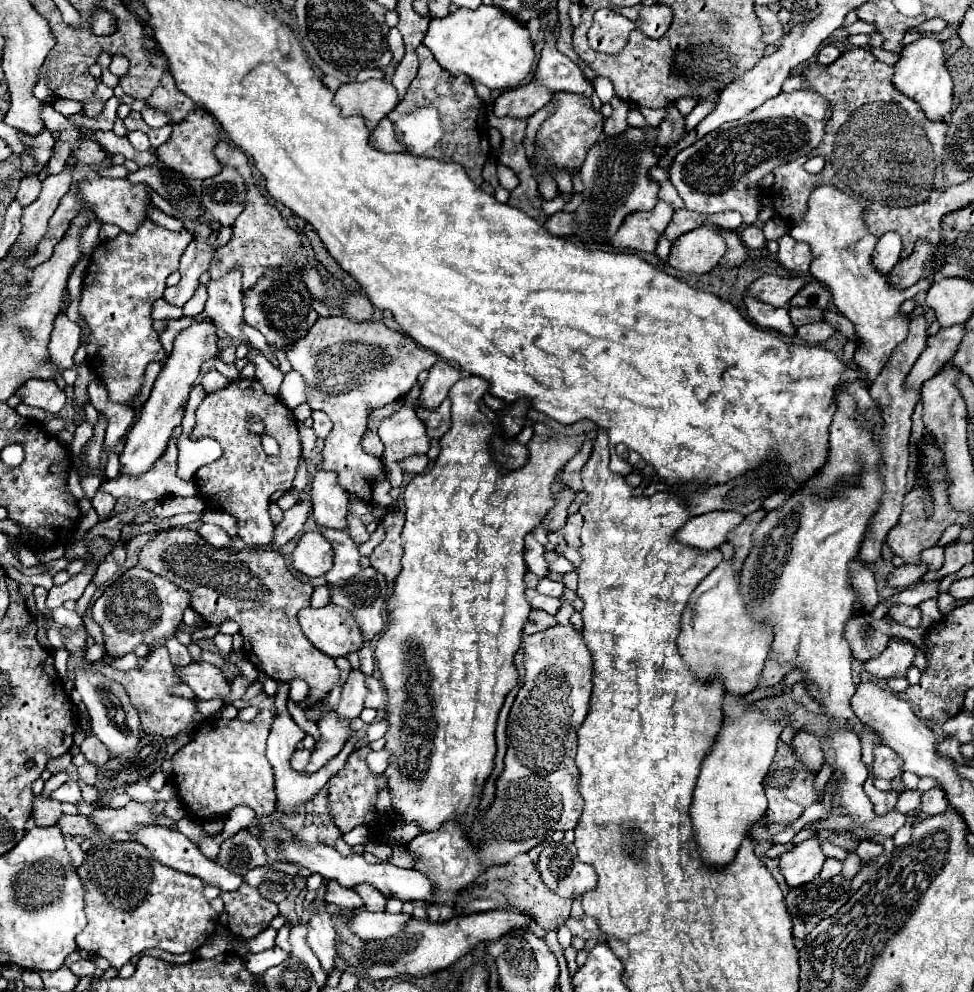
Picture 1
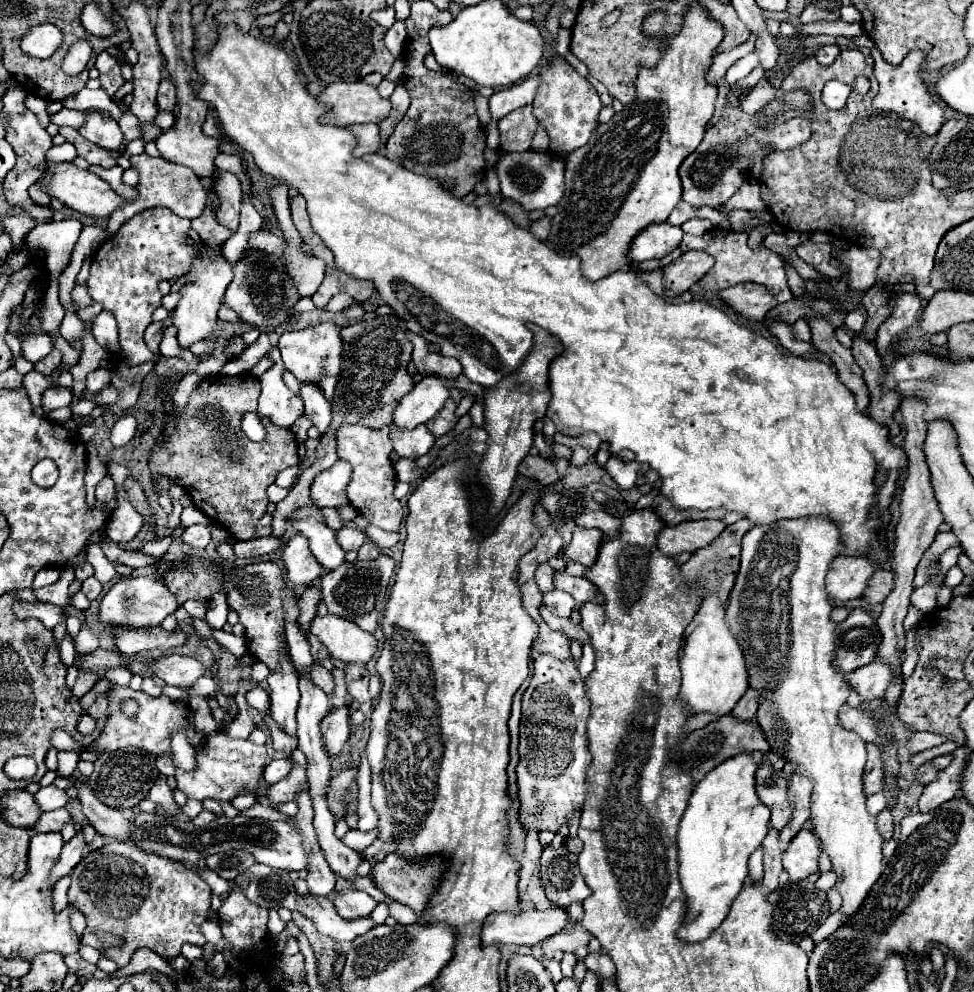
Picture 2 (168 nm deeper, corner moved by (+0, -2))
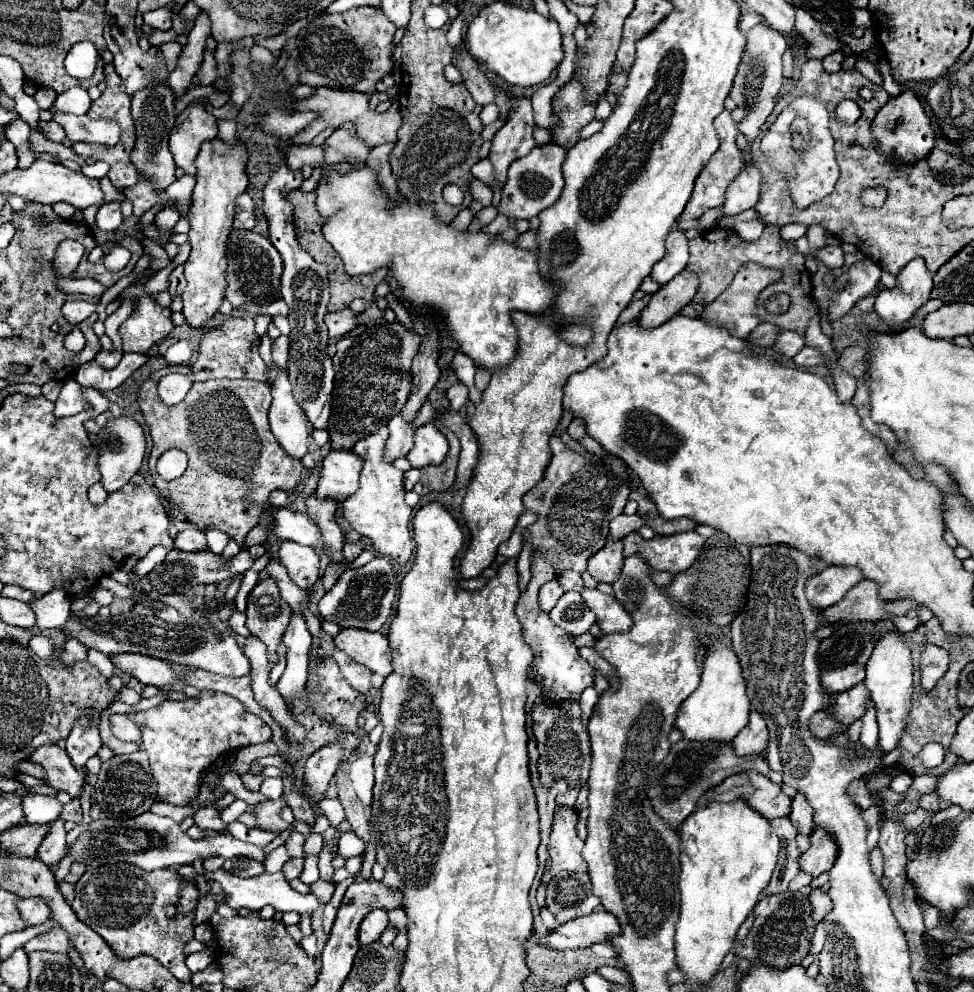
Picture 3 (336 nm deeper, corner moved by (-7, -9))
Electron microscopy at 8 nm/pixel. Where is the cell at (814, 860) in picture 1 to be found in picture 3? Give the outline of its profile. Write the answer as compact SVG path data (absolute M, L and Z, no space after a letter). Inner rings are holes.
M816 828L810 834L812 846L800 856L800 870L808 872L812 878L818 878L822 872L828 872L834 864L834 844L830 844L830 836Z

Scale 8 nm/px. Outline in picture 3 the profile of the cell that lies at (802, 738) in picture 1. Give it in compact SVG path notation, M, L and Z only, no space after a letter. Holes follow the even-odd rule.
M796 794L792 800L792 812L790 812L790 820L796 826L796 830L800 834L810 834L814 830L814 822L812 822L812 808L806 800L804 794Z

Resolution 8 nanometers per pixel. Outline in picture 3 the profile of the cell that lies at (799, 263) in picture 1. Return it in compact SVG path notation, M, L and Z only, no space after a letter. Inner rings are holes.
M826 246L826 248L816 250L816 252L814 252L814 258L820 260L826 268L834 270L834 268L840 268L840 266L842 266L844 252L840 250L840 246Z

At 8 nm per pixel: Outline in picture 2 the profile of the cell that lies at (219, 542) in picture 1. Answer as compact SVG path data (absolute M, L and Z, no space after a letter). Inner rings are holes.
M191 525L191 527L185 527L183 533L181 533L181 541L191 545L191 547L197 547L197 549L203 549L211 543L211 529L207 525Z

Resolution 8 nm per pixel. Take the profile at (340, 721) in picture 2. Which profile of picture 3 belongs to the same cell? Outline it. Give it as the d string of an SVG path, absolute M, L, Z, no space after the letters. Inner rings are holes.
M342 740L322 746L318 752L314 752L306 760L306 764L302 768L306 772L306 794L314 802L318 802L322 798L322 794L326 792L326 788L328 788L330 780L334 778L342 760L344 760Z

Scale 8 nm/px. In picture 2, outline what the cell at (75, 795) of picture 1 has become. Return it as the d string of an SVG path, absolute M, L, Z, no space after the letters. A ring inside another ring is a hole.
M55 785L41 787L33 797L35 797L39 809L43 809L43 811L53 811L53 809L65 807L65 803L67 803L67 795L65 795L65 791L57 789Z

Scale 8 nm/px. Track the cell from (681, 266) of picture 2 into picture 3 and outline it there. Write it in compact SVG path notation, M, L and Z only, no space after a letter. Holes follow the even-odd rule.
M682 270L668 284L660 286L660 290L652 296L650 304L638 316L638 322L648 328L656 328L676 316L686 304L692 302L698 292L698 274L690 270Z

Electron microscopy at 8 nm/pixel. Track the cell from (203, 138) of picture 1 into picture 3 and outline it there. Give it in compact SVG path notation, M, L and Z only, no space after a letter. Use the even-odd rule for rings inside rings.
M192 102L178 118L170 132L170 152L186 174L196 174L196 156L200 146L214 140L218 134L218 122L198 102Z

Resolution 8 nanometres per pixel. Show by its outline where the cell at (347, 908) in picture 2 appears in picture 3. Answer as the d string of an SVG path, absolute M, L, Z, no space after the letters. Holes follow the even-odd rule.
M374 908L372 912L368 912L368 916L364 916L364 920L360 924L360 930L358 930L360 944L372 944L374 940L378 940L388 924L390 922L388 922L386 910Z

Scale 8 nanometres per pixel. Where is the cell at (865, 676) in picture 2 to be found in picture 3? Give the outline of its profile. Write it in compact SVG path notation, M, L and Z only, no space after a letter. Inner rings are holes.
M860 682L854 688L840 692L834 696L834 708L828 708L828 712L834 712L838 720L846 720L846 724L852 724L854 720L862 718L866 714L866 702L868 702L866 686Z

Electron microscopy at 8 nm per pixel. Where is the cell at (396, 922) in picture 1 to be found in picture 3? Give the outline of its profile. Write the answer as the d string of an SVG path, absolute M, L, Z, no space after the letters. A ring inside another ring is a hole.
M220 868L214 874L204 874L204 878L216 880L220 884L220 888L224 890L224 896L226 896L226 904L234 910L244 908L244 906L250 910L260 910L262 906L270 904L270 906L274 906L276 912L292 912L294 910L298 914L312 914L314 910L320 908L320 900L314 894L298 894L296 890L292 890L288 880L282 876L282 872L274 872L274 874L264 872L264 874L252 876L252 878L238 878Z

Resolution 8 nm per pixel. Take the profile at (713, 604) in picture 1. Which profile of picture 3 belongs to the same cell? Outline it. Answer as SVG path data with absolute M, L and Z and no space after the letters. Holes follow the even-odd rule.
M714 640L706 652L702 662L700 686L680 704L676 714L676 728L682 730L688 740L716 740L730 742L748 720L750 700L746 696L746 684L742 678L742 666L734 648L724 644L722 640Z

